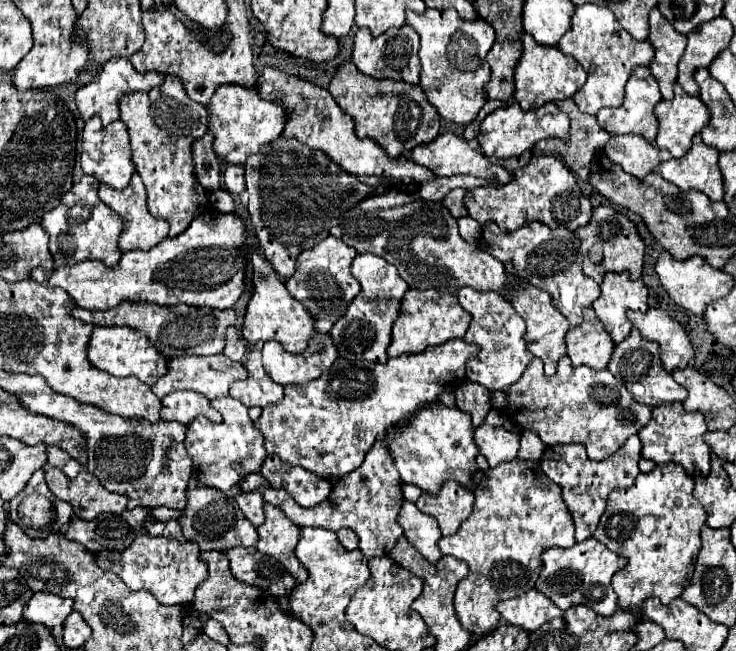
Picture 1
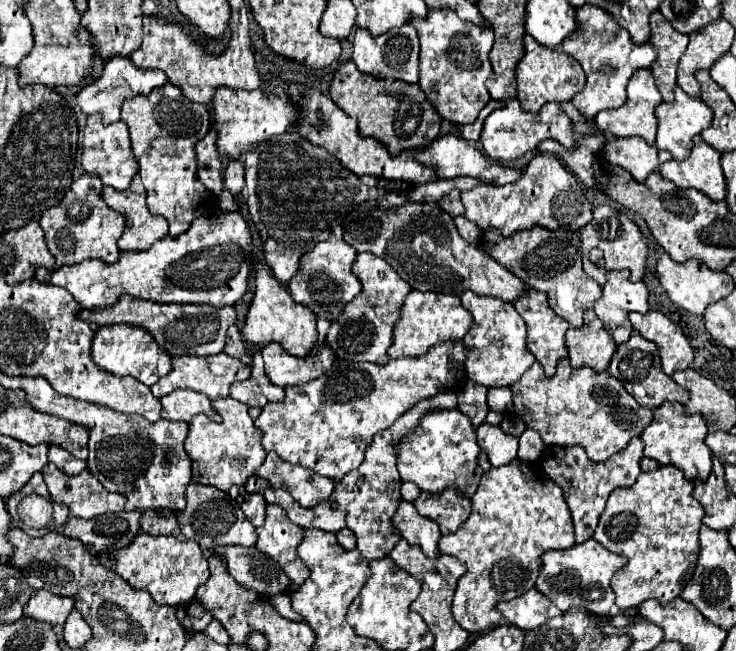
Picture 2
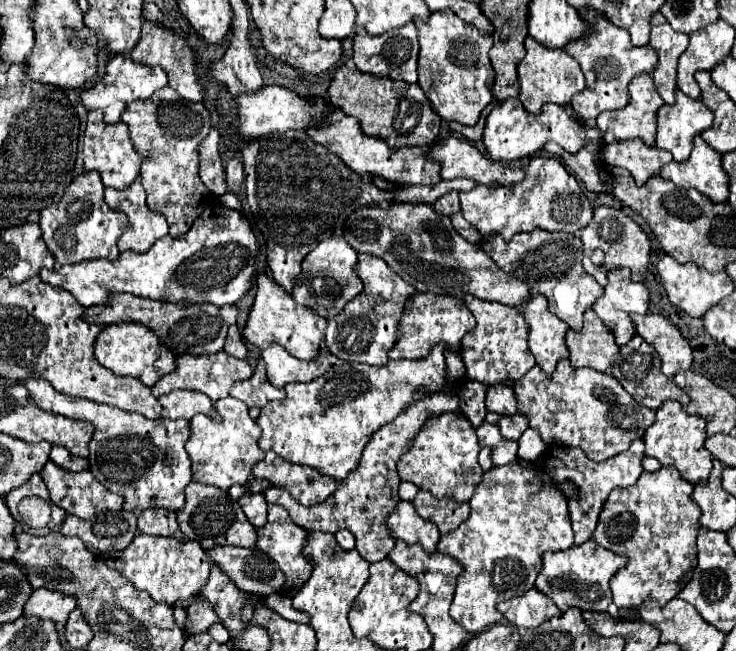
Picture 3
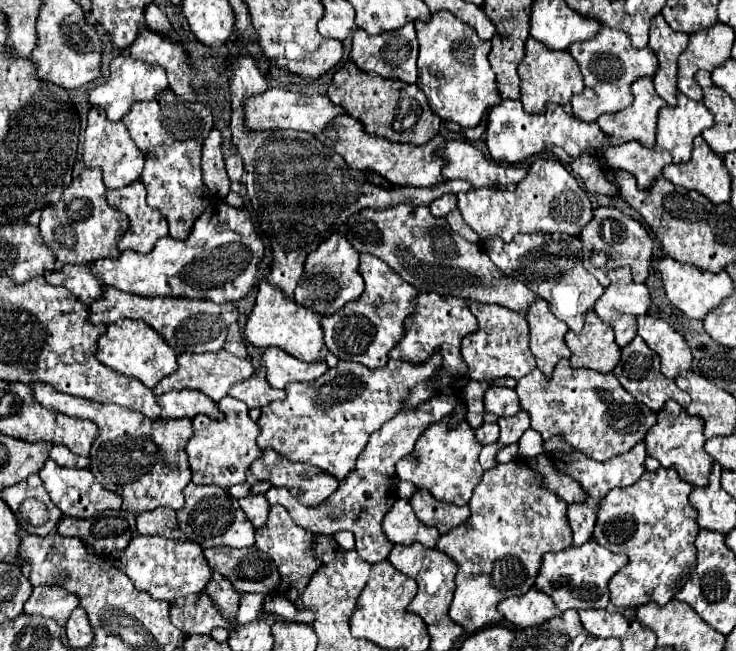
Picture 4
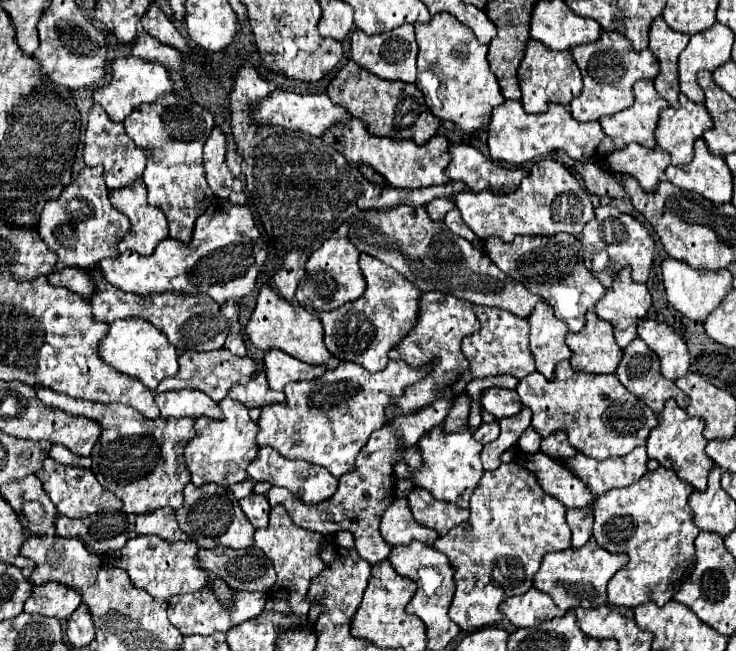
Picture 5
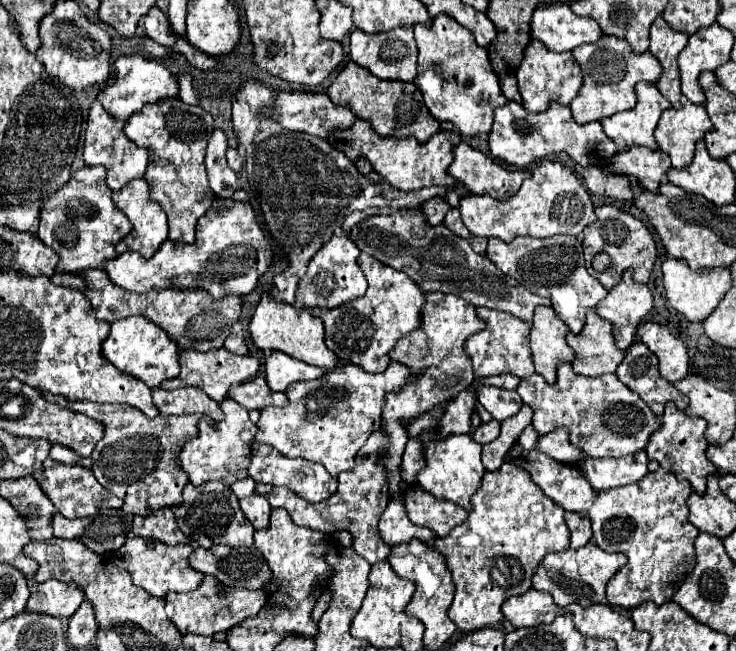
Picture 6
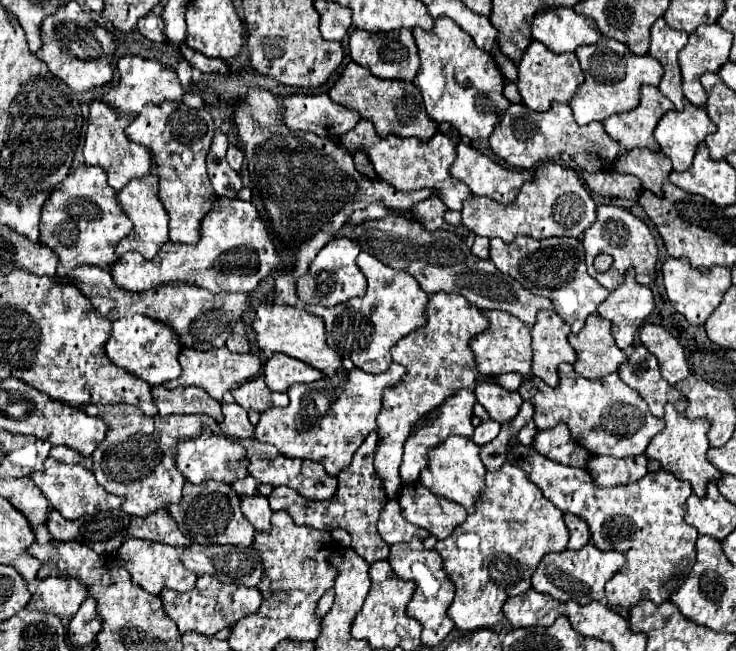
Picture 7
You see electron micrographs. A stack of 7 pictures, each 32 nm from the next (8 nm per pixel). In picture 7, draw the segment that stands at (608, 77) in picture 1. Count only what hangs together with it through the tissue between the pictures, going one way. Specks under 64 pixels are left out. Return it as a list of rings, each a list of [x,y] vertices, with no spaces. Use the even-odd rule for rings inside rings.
[[[600,38],[600,44],[578,48],[576,56],[584,68],[586,80],[578,86],[576,96],[568,102],[568,106],[572,108],[578,124],[602,122],[612,114],[634,110],[640,104],[640,88],[644,84],[658,86],[660,78],[664,76],[664,68],[656,58],[650,54],[634,56],[626,44],[610,38]]]

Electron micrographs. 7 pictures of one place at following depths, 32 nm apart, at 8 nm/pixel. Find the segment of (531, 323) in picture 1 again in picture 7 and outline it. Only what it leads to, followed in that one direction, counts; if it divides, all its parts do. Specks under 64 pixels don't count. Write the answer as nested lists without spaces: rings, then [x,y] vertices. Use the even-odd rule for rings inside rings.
[[[538,312],[536,324],[532,328],[532,376],[544,380],[552,388],[556,388],[560,382],[558,366],[562,362],[576,362],[576,352],[568,344],[568,334],[570,326],[558,318],[556,312]]]

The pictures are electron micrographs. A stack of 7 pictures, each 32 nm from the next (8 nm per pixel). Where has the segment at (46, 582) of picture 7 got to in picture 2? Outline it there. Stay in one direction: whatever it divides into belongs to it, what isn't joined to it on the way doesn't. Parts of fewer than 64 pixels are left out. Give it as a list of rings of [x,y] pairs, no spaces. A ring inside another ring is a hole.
[[[36,590],[24,606],[24,616],[50,622],[54,628],[64,628],[68,614],[74,610],[74,598],[58,596],[48,590]]]

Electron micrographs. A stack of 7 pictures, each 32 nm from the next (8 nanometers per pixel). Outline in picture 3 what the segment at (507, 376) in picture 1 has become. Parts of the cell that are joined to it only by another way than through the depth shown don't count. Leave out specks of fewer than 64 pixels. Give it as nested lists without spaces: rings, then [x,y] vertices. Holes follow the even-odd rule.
[[[464,296],[468,310],[476,316],[476,328],[462,338],[462,360],[470,380],[494,386],[506,378],[520,380],[536,362],[528,350],[528,324],[516,308],[496,302],[480,302],[474,296]],[[470,300],[470,302],[468,302]]]

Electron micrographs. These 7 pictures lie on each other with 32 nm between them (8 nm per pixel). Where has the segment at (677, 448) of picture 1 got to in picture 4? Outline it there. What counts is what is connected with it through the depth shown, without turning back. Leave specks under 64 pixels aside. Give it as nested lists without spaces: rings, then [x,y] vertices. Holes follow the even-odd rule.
[[[668,400],[664,408],[658,412],[658,422],[652,426],[652,432],[648,432],[646,442],[646,452],[648,456],[656,458],[664,468],[676,468],[678,476],[692,484],[692,486],[706,486],[708,484],[708,474],[712,470],[714,460],[704,452],[704,420],[698,416],[688,416],[686,410],[676,404],[676,400]]]

